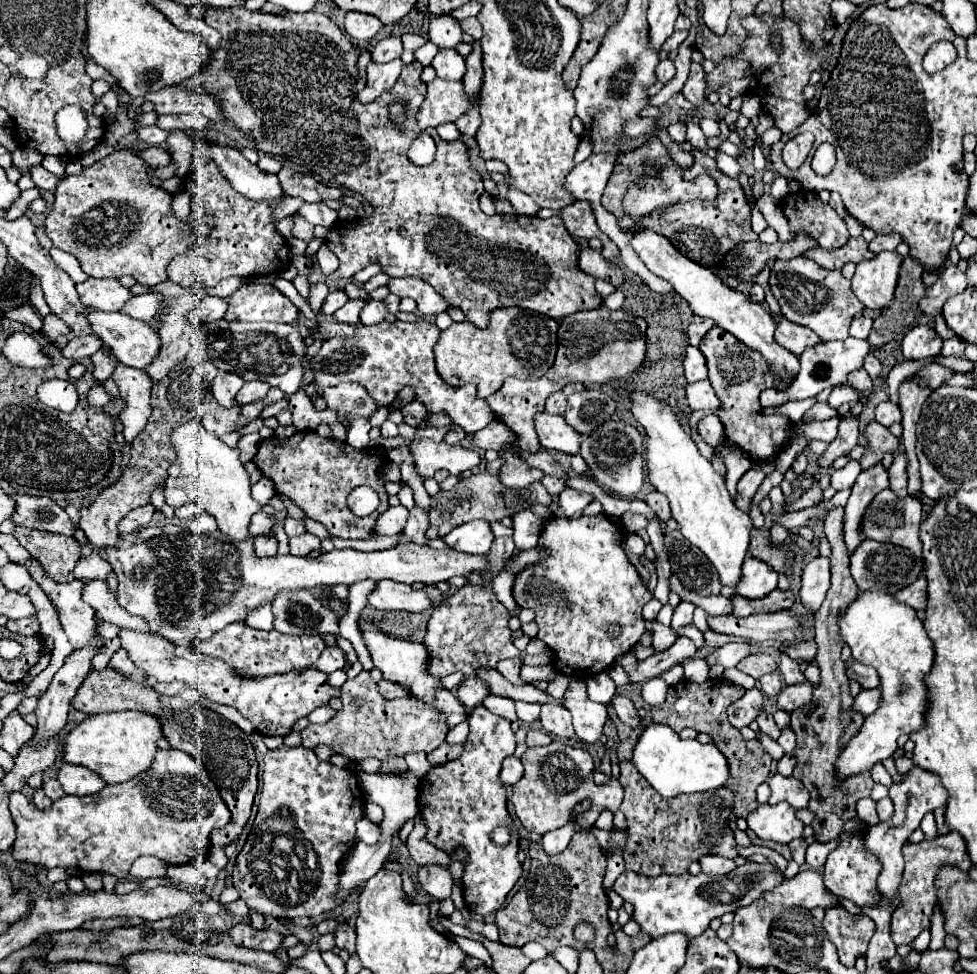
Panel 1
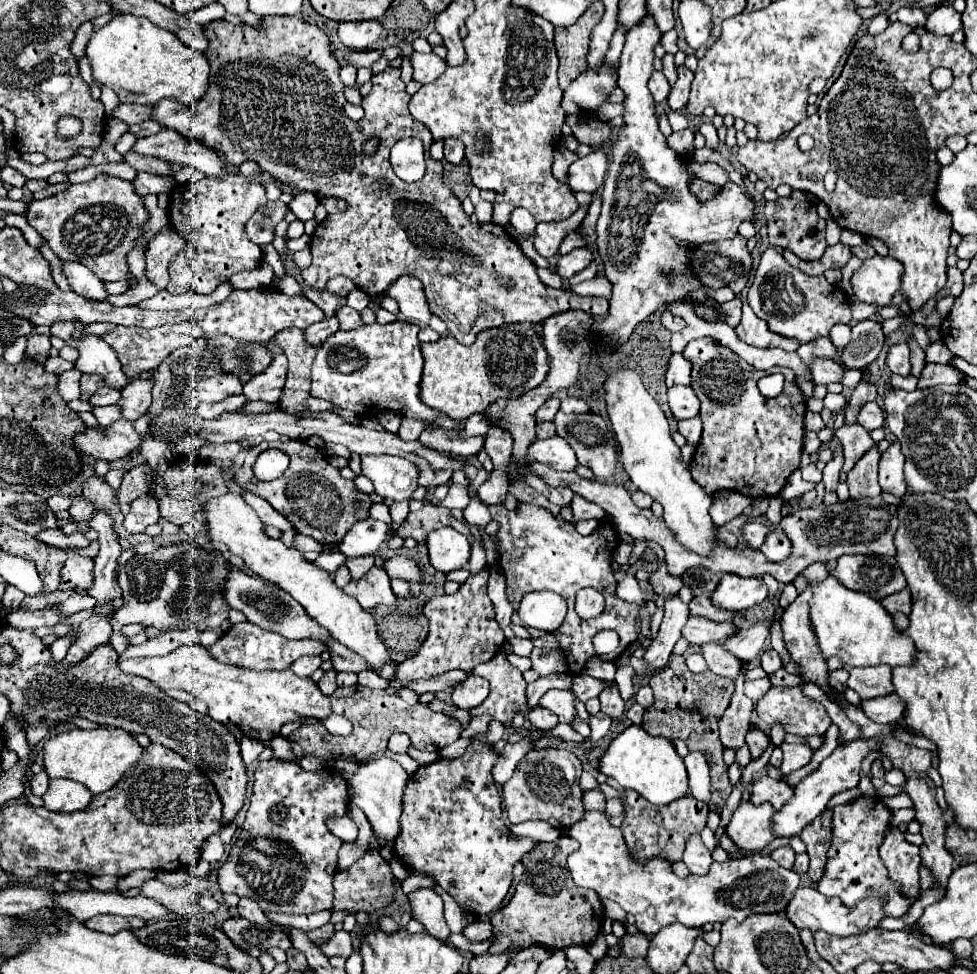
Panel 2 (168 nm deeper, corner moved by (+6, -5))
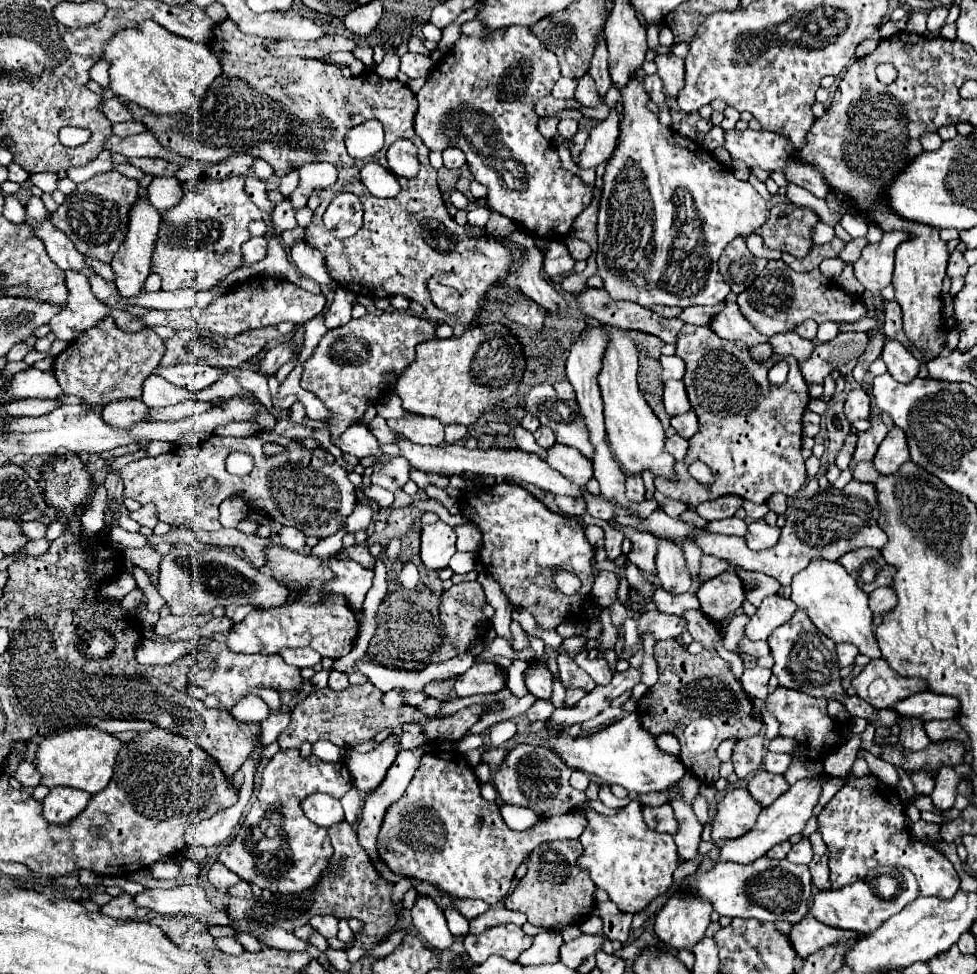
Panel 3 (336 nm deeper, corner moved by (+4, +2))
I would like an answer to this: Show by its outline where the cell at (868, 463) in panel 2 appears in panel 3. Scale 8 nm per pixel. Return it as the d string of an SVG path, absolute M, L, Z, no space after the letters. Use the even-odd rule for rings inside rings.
M875 415L871 419L871 429L865 431L865 433L859 433L859 441L857 441L857 449L853 453L853 461L849 465L851 471L855 471L857 463L865 461L865 463L873 463L873 455L877 453L877 447L881 445L881 441L885 439L887 435L887 427L883 425L881 417Z

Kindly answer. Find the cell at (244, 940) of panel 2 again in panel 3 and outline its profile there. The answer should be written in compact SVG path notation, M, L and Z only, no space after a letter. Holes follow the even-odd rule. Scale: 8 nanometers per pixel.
M339 823L337 827L329 829L331 843L335 847L335 857L331 859L325 879L321 881L321 887L317 891L305 891L305 895L271 895L265 891L261 899L233 899L229 901L227 913L231 917L231 927L239 933L249 933L249 935L261 935L269 927L283 927L285 931L293 933L297 927L303 927L309 923L309 917L313 915L333 915L337 919L351 919L357 917L365 923L365 927L357 933L357 941L365 945L373 945L383 941L395 927L397 923L397 911L395 903L391 899L393 893L393 883L385 881L367 851L361 847L357 831L349 823Z

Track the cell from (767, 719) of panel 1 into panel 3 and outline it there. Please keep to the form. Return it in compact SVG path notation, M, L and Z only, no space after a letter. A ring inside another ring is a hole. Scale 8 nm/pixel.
M753 735L753 737L741 739L735 745L731 759L733 759L733 765L735 765L735 775L739 779L753 775L761 767L763 749L765 749L765 737L763 735Z

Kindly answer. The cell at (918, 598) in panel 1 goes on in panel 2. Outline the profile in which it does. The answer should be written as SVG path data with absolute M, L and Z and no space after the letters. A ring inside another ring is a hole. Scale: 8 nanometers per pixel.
M907 588L887 596L881 600L881 606L885 606L885 610L889 614L895 614L895 612L903 612L903 614L909 614L911 612L911 594Z

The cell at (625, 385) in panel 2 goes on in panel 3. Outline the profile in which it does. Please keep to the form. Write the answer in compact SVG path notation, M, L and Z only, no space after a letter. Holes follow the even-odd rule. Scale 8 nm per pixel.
M609 327L609 347L603 357L603 369L599 373L599 387L605 405L605 429L611 451L615 459L623 465L623 469L631 475L651 471L655 477L663 477L667 481L677 481L675 475L675 457L665 451L665 429L661 419L653 413L651 405L643 397L637 383L637 349L633 339L627 337L623 329Z

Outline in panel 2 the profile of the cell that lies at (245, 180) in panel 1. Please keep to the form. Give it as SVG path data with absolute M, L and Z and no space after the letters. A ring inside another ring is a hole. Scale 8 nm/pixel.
M161 130L155 136L139 138L131 150L143 156L161 158L171 164L193 166L205 176L225 176L227 174L227 168L215 150L207 146L197 146L189 142L187 138L179 136L175 130Z

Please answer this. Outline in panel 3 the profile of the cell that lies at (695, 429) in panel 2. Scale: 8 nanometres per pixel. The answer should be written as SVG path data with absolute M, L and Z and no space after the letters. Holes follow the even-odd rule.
M687 411L683 415L677 415L677 417L671 417L671 425L675 427L675 431L685 437L685 439L691 439L695 433L697 433L697 427L699 427L699 421L697 421L697 415L695 411Z

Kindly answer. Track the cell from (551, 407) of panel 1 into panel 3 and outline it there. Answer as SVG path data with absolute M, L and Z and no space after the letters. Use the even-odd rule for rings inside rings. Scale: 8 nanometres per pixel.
M539 427L539 429L535 431L535 441L537 441L543 449L547 449L547 447L551 447L551 445L555 443L555 435L553 435L553 431L551 431L549 427Z

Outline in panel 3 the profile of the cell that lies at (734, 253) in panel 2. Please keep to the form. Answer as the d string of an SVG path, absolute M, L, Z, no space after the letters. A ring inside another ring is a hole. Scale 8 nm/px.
M745 237L733 239L723 255L719 257L719 273L723 275L725 283L731 285L731 291L739 295L745 291L753 279L765 269L767 259L757 259L745 245Z

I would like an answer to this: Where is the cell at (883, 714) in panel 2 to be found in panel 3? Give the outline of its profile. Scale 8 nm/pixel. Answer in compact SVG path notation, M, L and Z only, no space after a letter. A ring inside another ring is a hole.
M931 691L913 693L903 701L897 701L893 709L899 715L919 717L923 721L931 719L953 719L953 711L957 711L957 699L949 695L937 695Z

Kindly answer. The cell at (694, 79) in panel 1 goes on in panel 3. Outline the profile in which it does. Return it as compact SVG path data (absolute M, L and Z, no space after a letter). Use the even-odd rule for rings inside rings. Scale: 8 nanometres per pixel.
M669 53L669 55L657 55L655 63L657 63L657 75L663 81L665 91L671 97L677 97L679 91L685 87L685 61Z

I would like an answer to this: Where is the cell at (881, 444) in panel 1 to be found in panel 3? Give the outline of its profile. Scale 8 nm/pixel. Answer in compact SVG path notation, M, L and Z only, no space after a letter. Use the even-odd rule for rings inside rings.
M851 433L851 435L845 439L845 445L843 445L843 449L837 453L835 465L837 465L839 469L847 469L847 467L849 467L849 461L851 461L851 457L853 457L855 445L857 445L857 433Z

